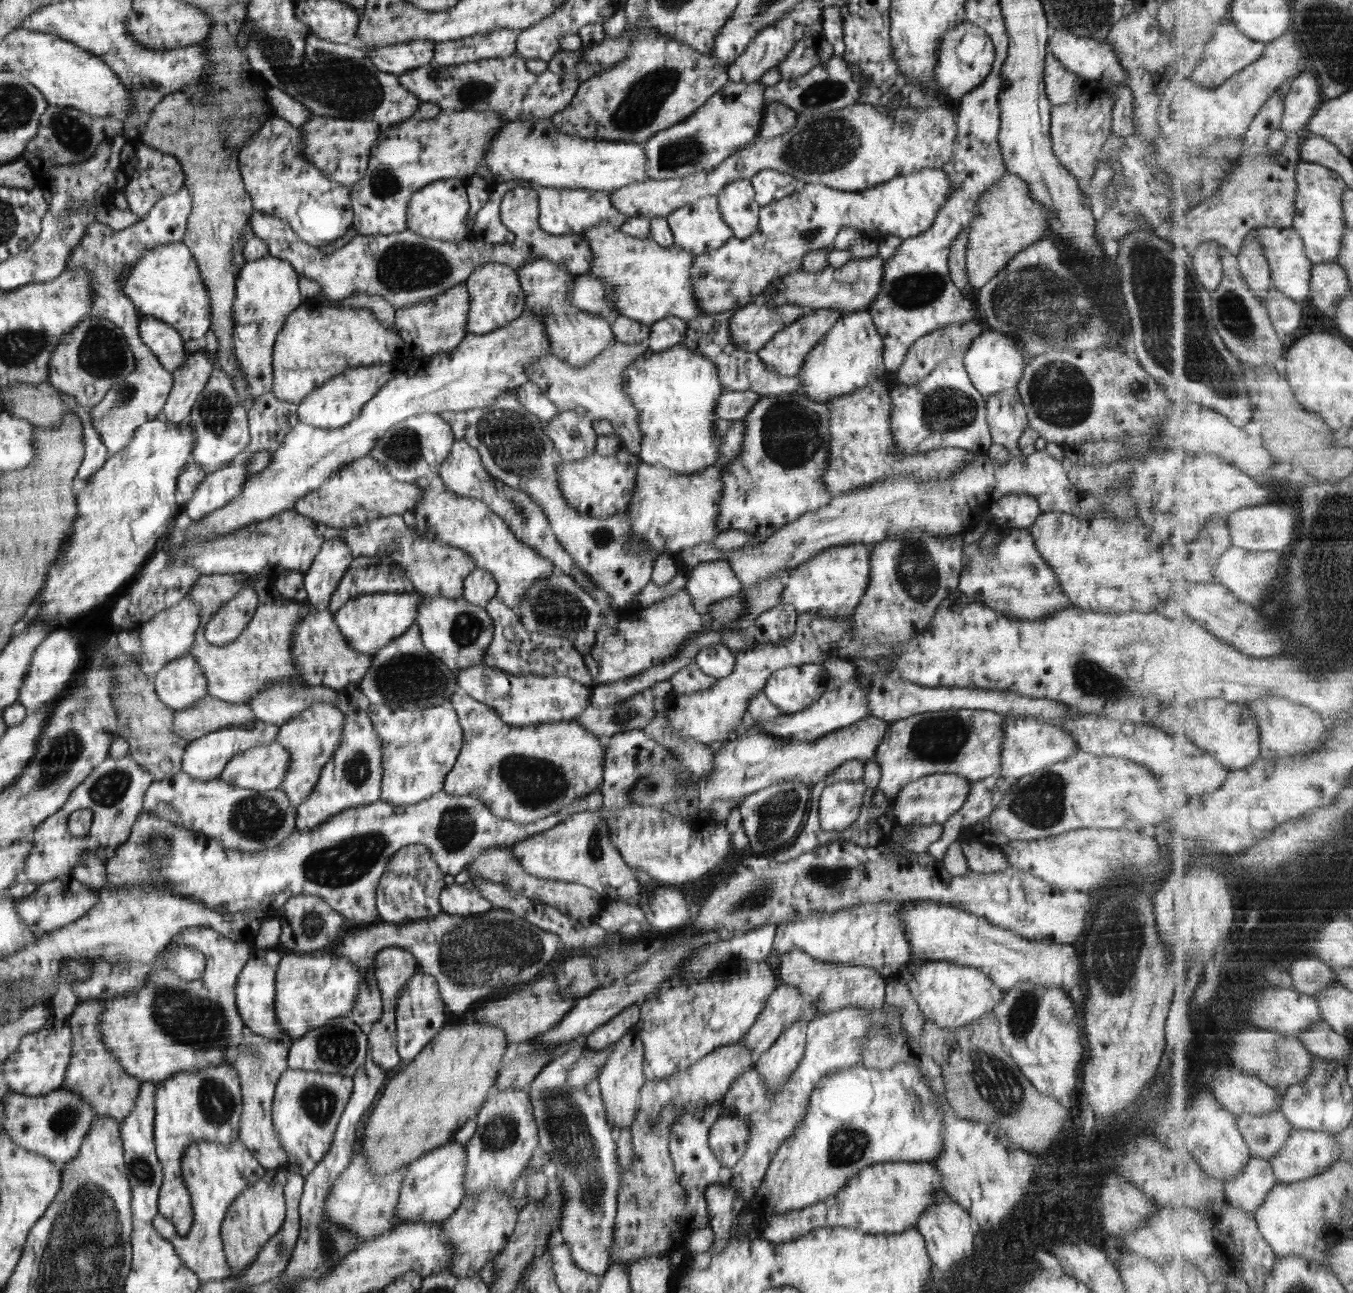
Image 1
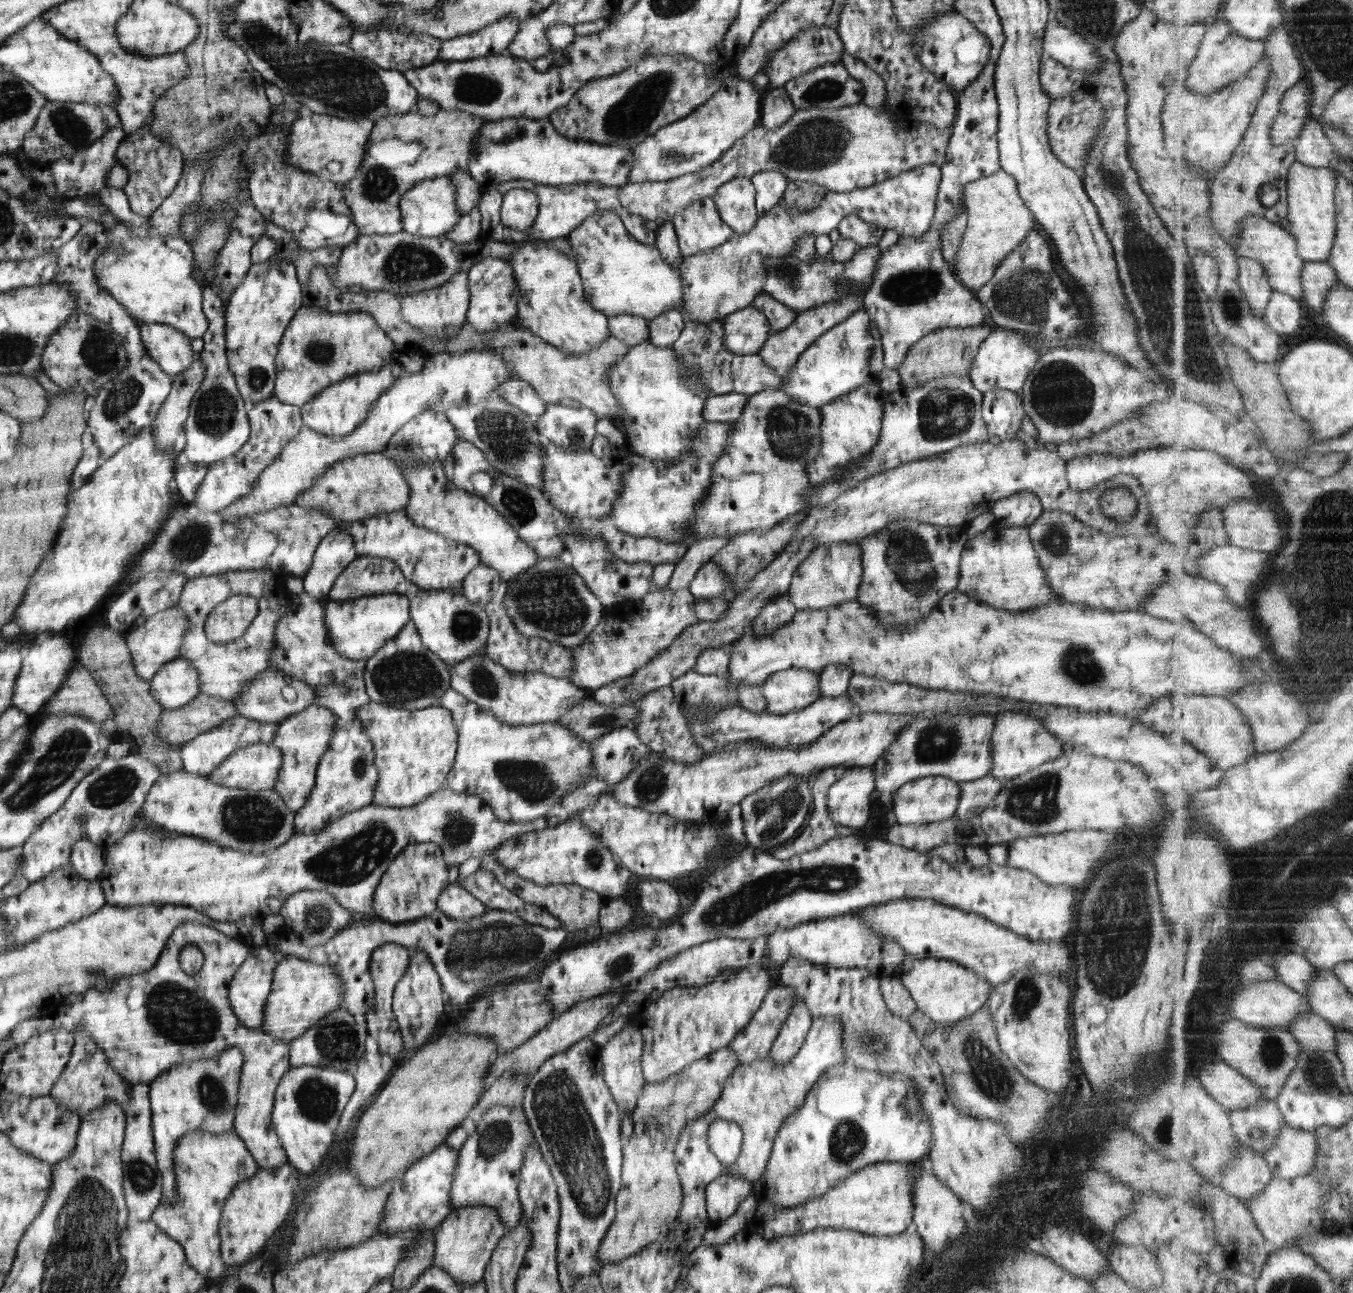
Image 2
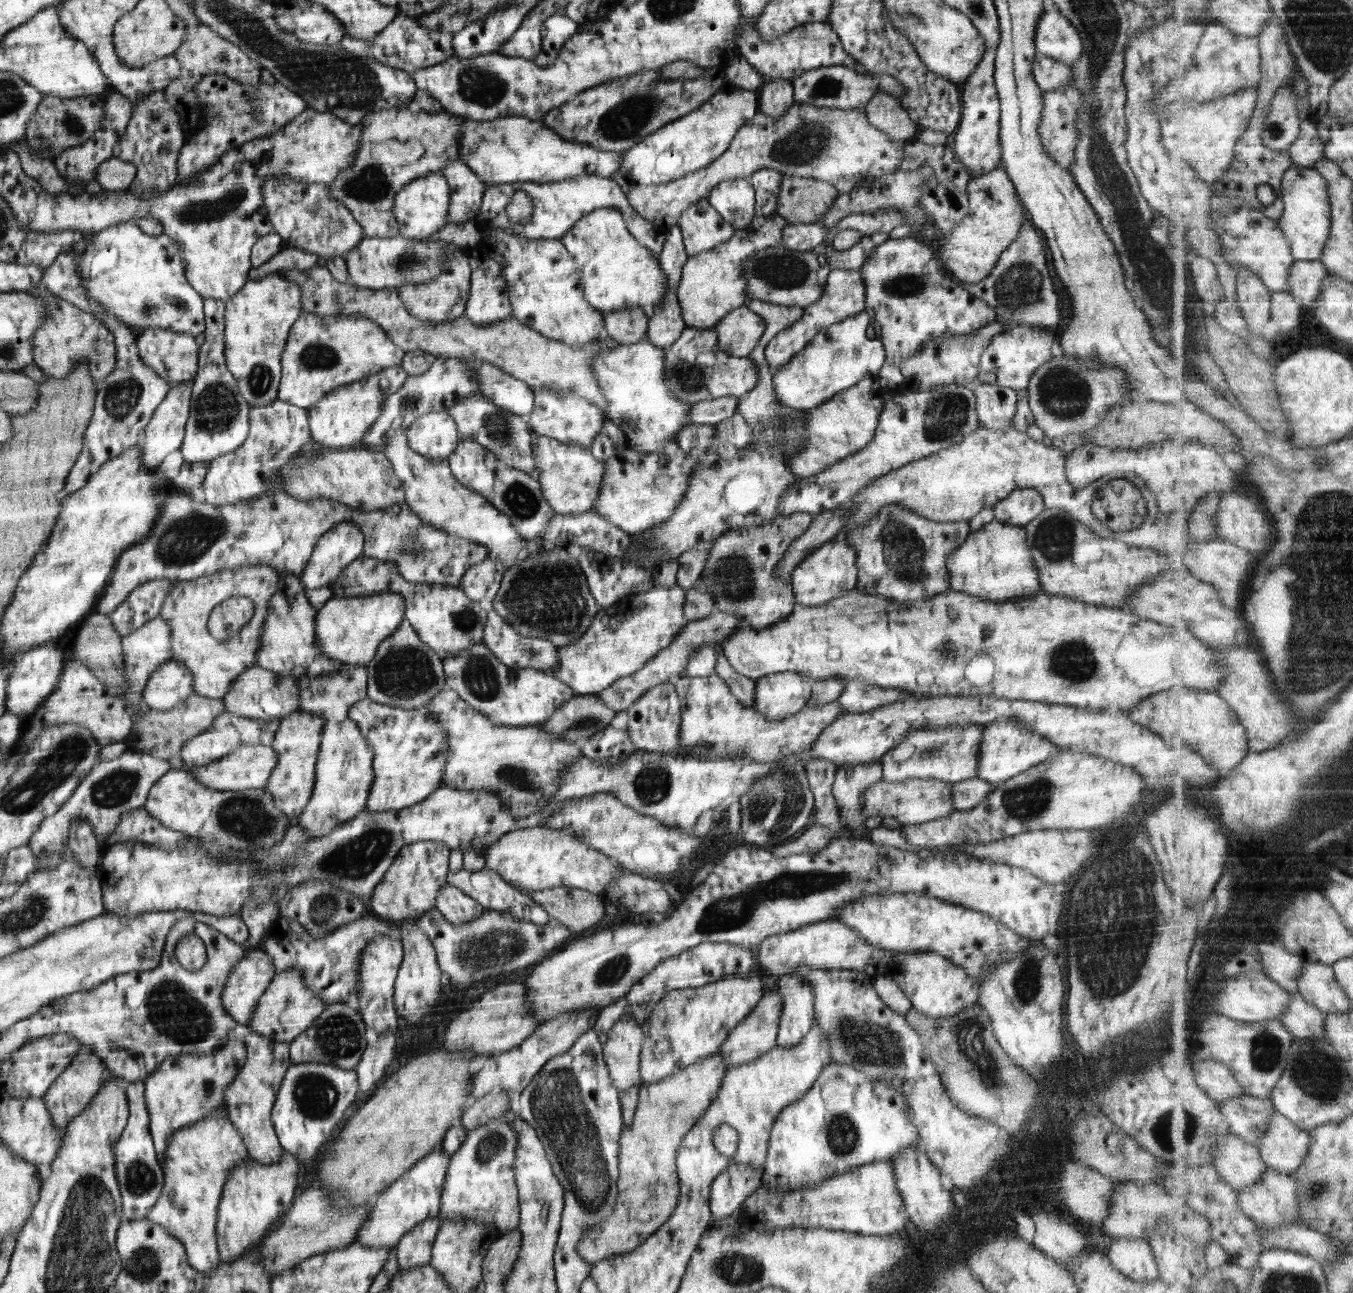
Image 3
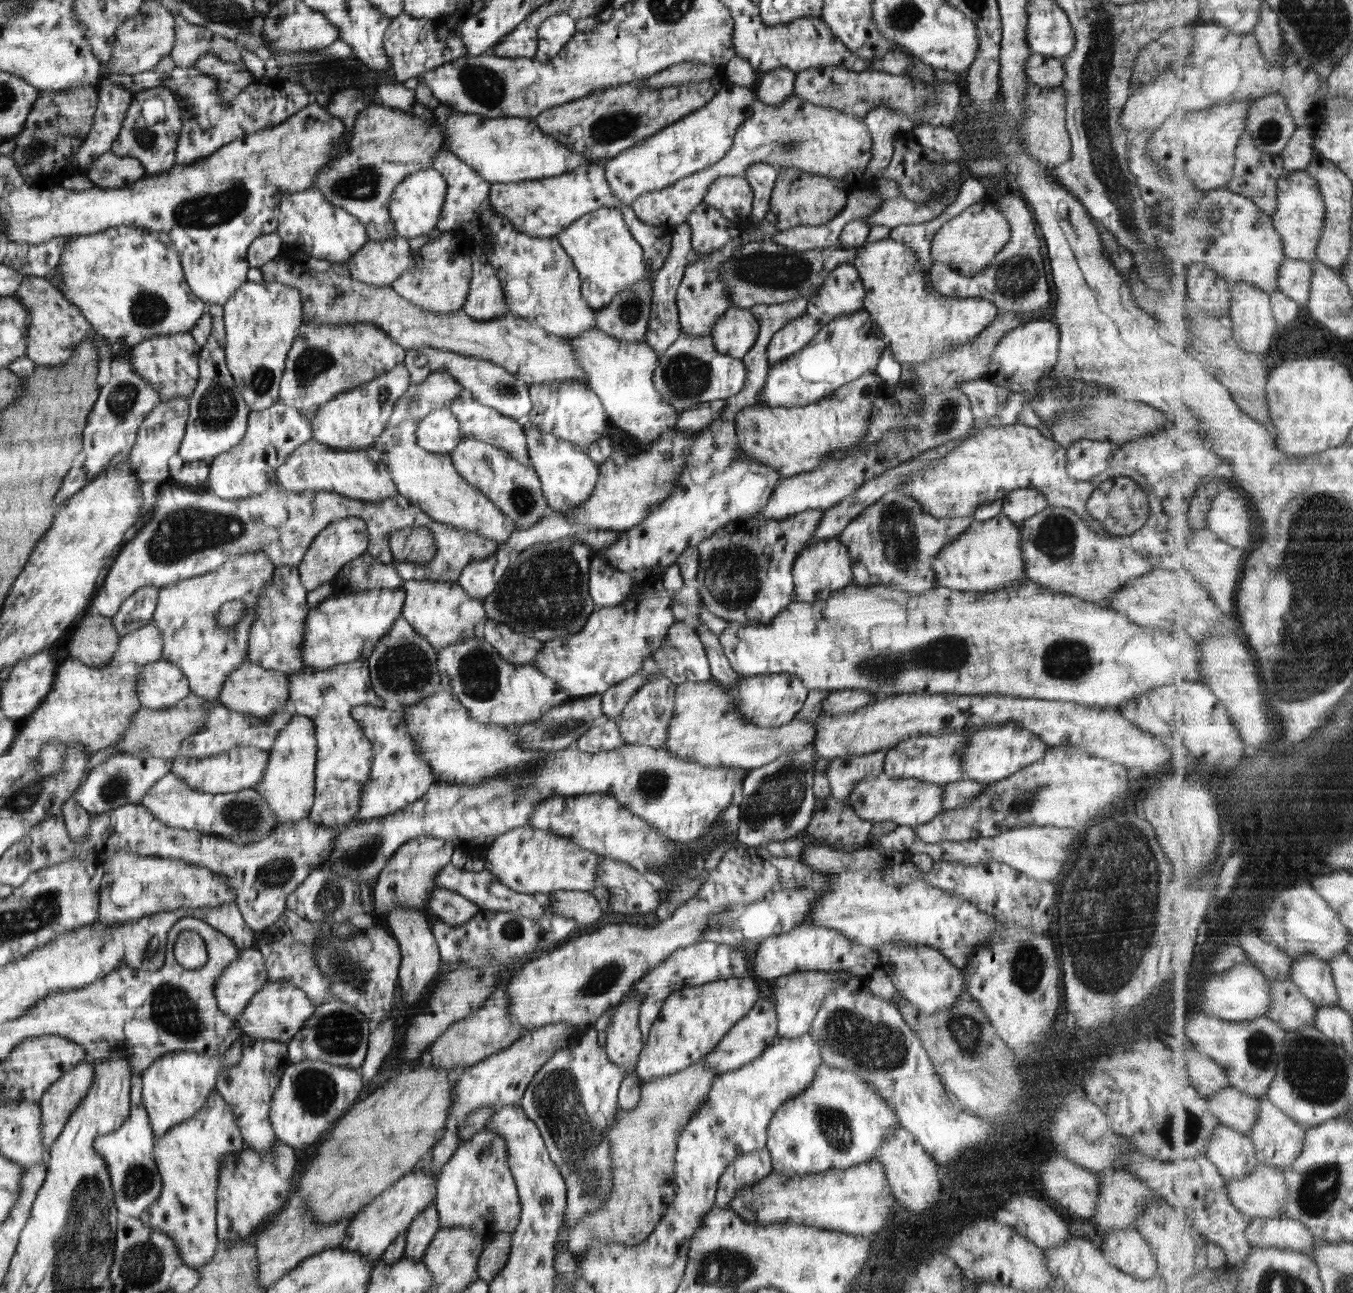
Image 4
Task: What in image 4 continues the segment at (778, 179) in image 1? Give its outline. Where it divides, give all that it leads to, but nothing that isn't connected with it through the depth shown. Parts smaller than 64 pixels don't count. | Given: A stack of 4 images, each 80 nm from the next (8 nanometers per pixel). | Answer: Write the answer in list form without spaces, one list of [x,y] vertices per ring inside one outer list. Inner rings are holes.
[[[754,162],[742,174],[752,188],[750,219],[760,220],[769,217],[768,202],[778,171],[778,168],[764,162]]]

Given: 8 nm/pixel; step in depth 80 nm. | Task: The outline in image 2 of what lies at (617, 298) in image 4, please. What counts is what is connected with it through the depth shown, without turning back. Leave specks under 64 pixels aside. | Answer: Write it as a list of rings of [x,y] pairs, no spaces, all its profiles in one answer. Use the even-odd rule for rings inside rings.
[[[633,314],[611,315],[608,319],[608,334],[629,346],[635,346],[647,341],[648,323]]]

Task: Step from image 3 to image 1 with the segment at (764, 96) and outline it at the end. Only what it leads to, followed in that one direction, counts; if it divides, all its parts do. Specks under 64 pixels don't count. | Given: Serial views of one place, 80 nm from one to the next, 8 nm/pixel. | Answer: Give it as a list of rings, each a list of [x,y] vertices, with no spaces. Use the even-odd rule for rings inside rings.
[[[775,100],[769,101],[764,107],[758,135],[767,140],[781,136],[794,125],[795,119],[796,113],[794,110]]]

